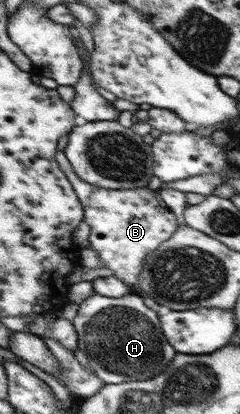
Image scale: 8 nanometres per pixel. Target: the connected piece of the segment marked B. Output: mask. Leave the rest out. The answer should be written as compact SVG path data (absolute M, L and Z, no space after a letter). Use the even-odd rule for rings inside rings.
M58 150L55 155L58 165L73 185L82 204L84 220L91 227L89 248L99 254L105 267L111 268L131 290L140 293L140 272L147 255L159 248L178 227L175 214L167 208L156 190L143 188L107 189L99 188L81 180L74 172L66 154Z

